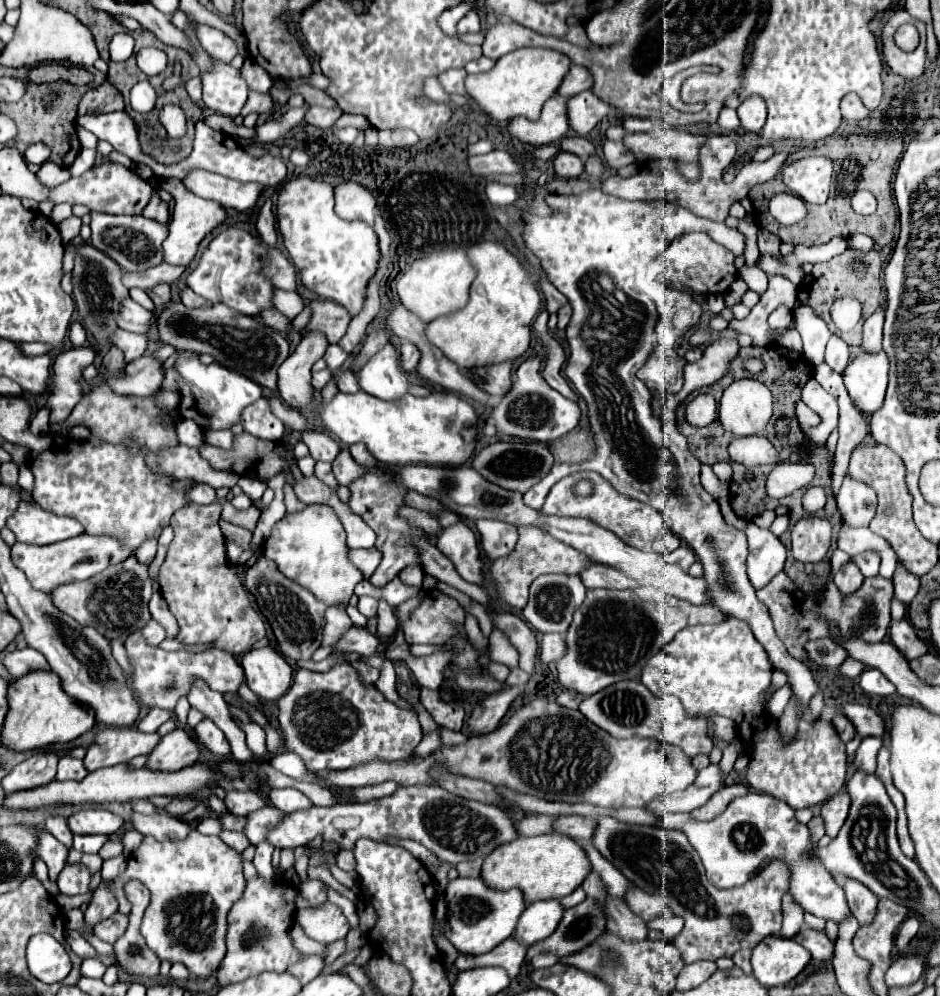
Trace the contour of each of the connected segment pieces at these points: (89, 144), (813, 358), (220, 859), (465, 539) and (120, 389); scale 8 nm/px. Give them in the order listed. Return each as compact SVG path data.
M76 126L76 134L78 134L78 140L80 140L80 144L84 146L84 148L96 148L96 144L98 144L98 138L92 134L92 132L86 132L82 126Z
M796 302L794 312L796 312L796 330L800 332L804 342L804 356L814 366L818 366L824 362L824 348L832 332L828 330L826 322L812 312L812 308Z
M192 830L186 840L166 840L156 842L152 836L146 836L136 852L128 856L126 872L116 878L110 886L120 902L120 912L130 914L132 904L124 896L124 884L130 880L142 882L150 890L150 906L144 912L140 934L144 936L150 950L154 950L162 960L182 962L190 970L190 974L198 978L208 978L214 974L226 954L226 916L236 900L242 898L246 888L246 878L242 874L242 858L240 854L226 846L218 836L204 836L198 830Z
M458 522L454 526L444 528L438 536L438 550L454 562L458 574L466 582L472 582L478 586L486 584L486 578L482 572L484 564L480 558L480 550L476 546L476 536L466 524Z
M150 354L126 366L126 376L112 376L106 382L118 394L148 396L160 388L164 380L164 360L158 360Z

